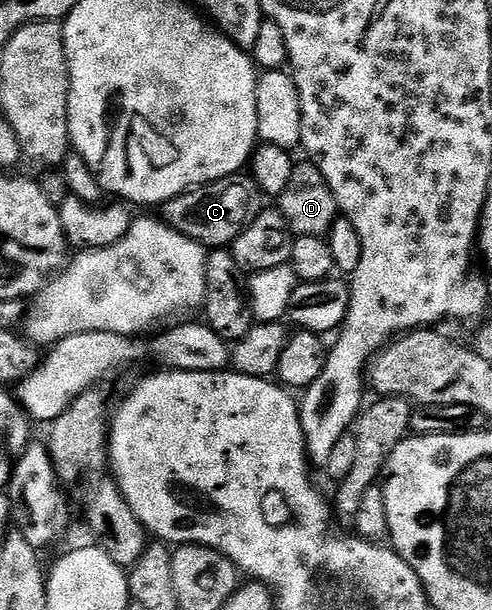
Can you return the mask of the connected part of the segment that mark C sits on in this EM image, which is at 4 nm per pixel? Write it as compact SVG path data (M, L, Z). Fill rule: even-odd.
M237 174L218 178L209 184L202 184L199 188L192 188L188 192L170 198L159 205L158 216L169 228L178 234L190 238L196 244L208 250L228 248L258 214L266 210L264 191L251 174Z

